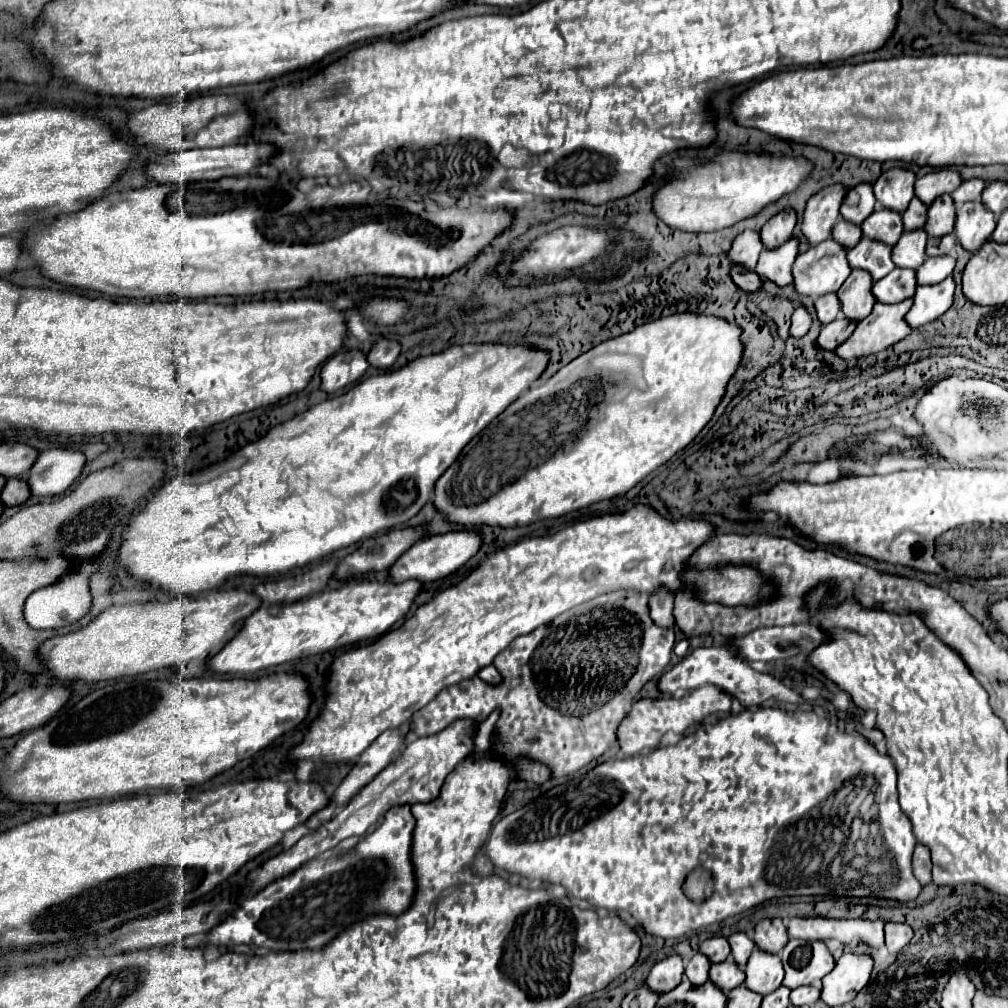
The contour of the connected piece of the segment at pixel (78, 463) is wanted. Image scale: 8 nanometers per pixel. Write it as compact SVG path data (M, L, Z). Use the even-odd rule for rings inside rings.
M47 448L27 474L31 494L57 496L65 492L81 474L85 454L71 448Z

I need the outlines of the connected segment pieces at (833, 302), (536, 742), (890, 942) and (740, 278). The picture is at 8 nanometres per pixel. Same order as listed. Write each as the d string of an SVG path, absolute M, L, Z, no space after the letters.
M825 294L819 296L815 300L815 310L817 310L817 318L821 320L821 324L829 324L839 316L839 298L837 294Z
M613 592L599 596L591 602L571 608L563 616L555 618L555 622L541 626L527 636L515 638L501 654L497 654L493 662L503 678L499 684L487 684L475 676L455 686L443 688L433 702L413 714L413 734L431 736L459 718L483 722L495 708L499 708L501 718L497 720L493 738L499 738L499 742L495 742L495 752L505 762L513 764L517 756L527 756L547 764L555 778L569 776L591 760L599 758L605 750L609 750L611 744L615 744L619 722L625 718L643 684L649 678L663 674L671 660L673 644L675 632L671 628L661 628L651 620L647 594Z
M887 922L885 924L885 946L889 952L899 952L909 940L913 938L913 928L901 922Z
M731 266L729 274L731 274L733 282L735 282L741 290L745 290L745 292L753 292L753 290L757 290L757 288L761 286L759 276L757 276L755 272L743 268L743 266Z

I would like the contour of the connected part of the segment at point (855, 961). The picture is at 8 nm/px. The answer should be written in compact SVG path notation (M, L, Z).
M843 954L835 968L823 978L821 1000L829 1006L841 1006L851 1002L863 986L867 986L873 970L873 956L871 954Z

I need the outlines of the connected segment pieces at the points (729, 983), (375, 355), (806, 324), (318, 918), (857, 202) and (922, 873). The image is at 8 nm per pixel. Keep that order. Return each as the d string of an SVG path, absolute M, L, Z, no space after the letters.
M725 960L725 962L719 962L719 964L711 966L709 978L723 992L729 992L729 990L733 990L733 988L737 988L737 986L741 986L745 982L745 972L737 966L735 960Z
M381 338L381 340L377 340L377 342L371 346L371 350L369 350L369 354L367 354L367 362L369 362L371 366L375 366L375 368L385 370L385 368L391 368L391 366L393 366L393 362L395 362L397 356L399 356L399 352L401 352L401 346L399 346L397 340Z
M799 306L795 312L793 312L793 324L791 324L791 336L793 338L801 338L809 332L811 328L811 314L807 312L805 306Z
M395 806L373 834L353 848L319 856L285 878L243 898L215 930L205 934L203 946L257 946L273 952L321 950L337 934L373 914L403 914L417 894L415 866L411 860L415 818L409 806Z
M861 182L853 188L849 188L843 206L841 206L841 216L853 224L863 224L863 220L875 210L875 194L871 190L869 182Z
M917 844L913 852L913 874L921 884L931 882L931 852L927 846Z

